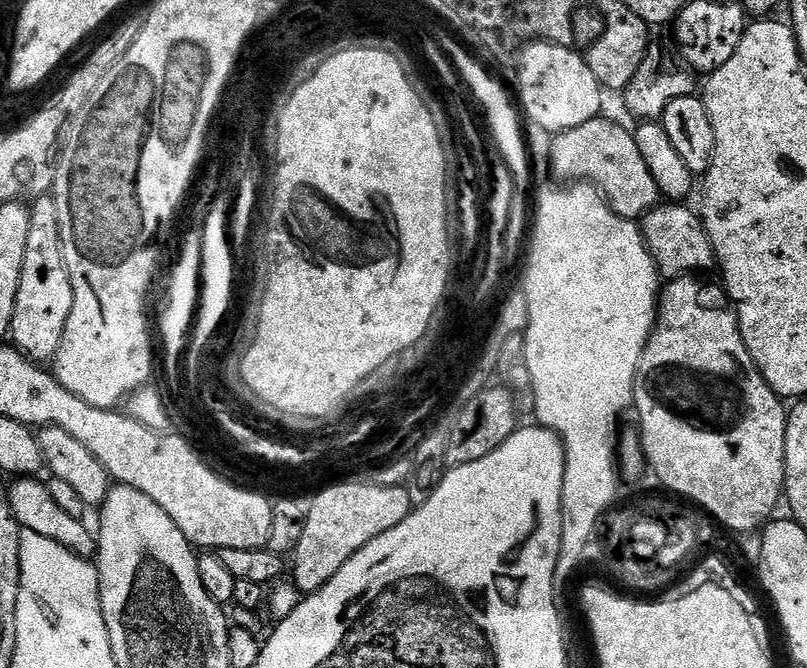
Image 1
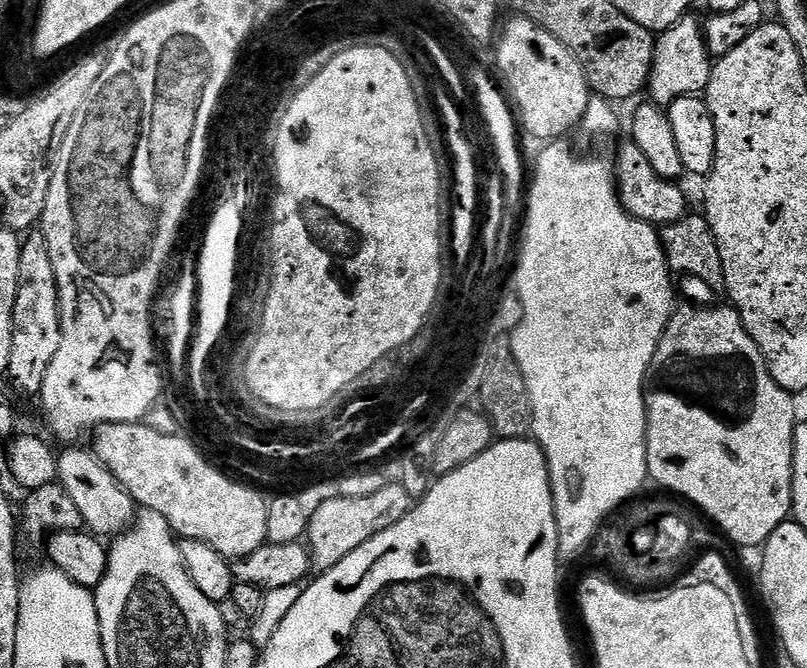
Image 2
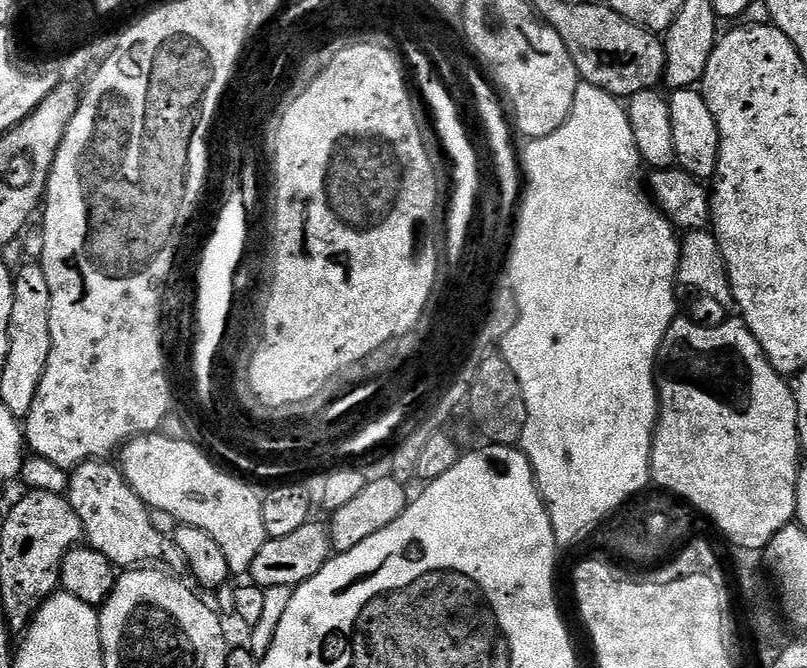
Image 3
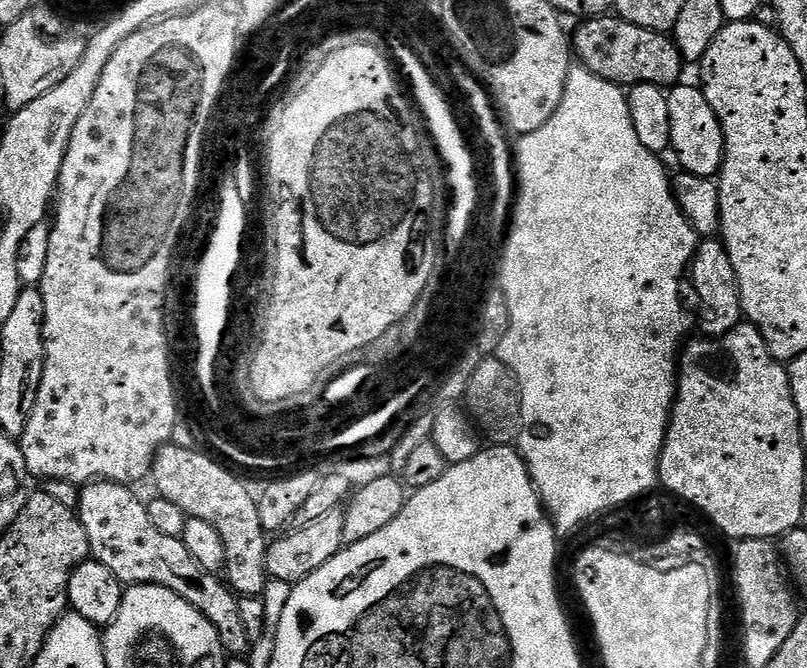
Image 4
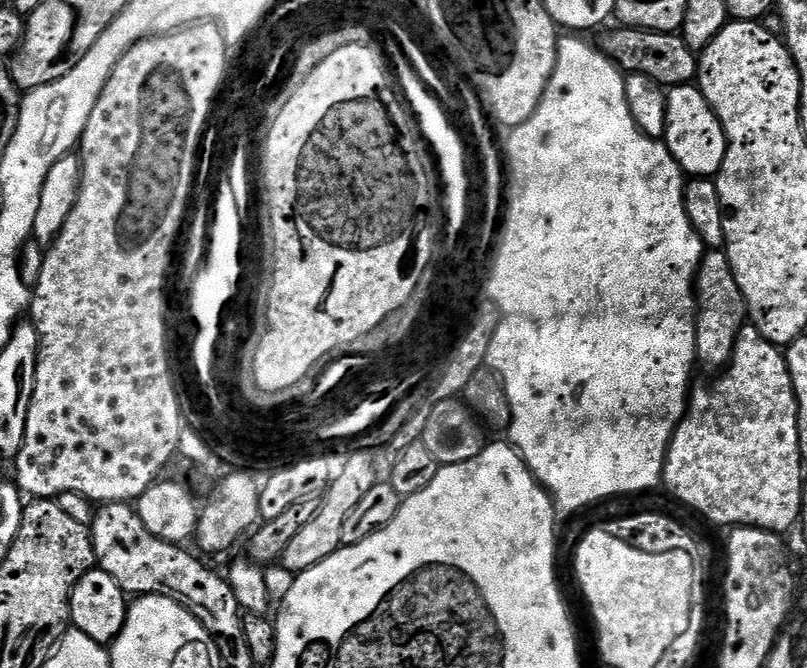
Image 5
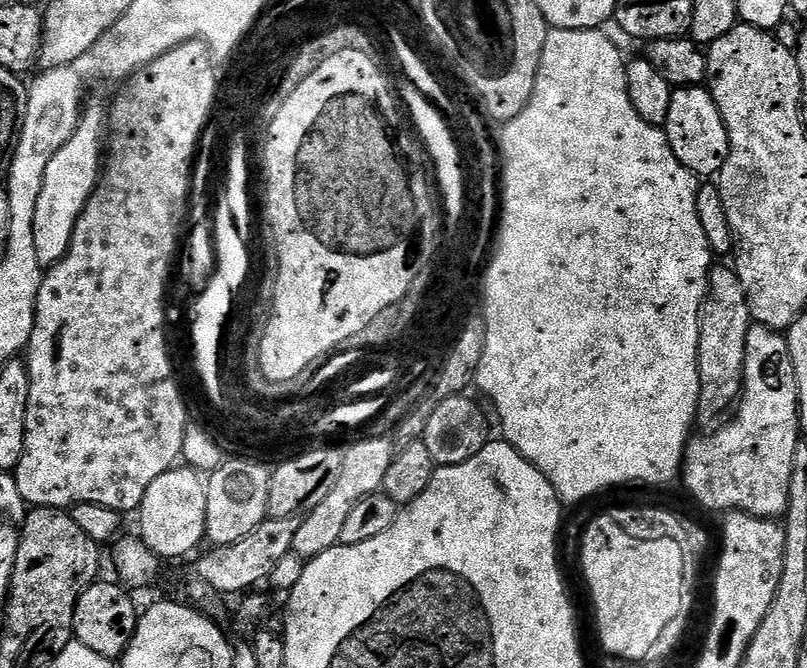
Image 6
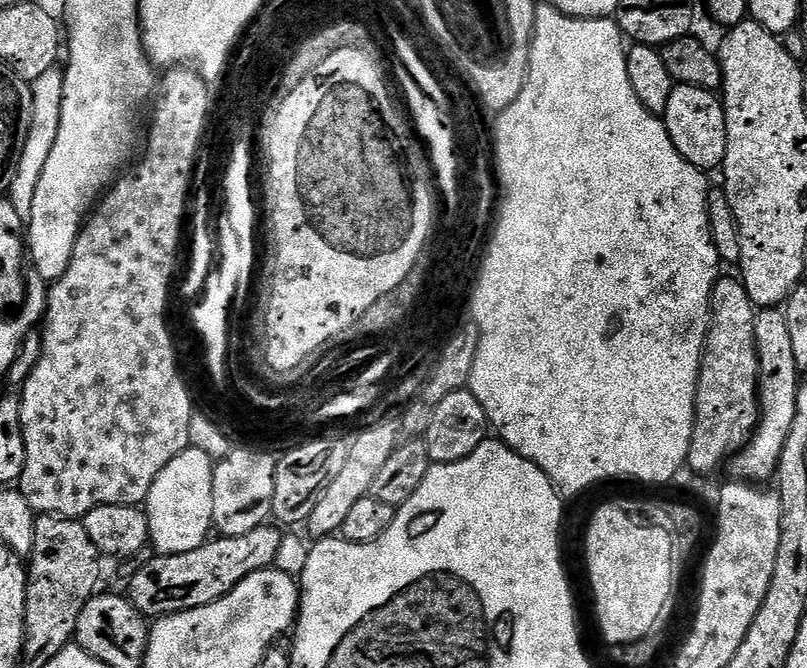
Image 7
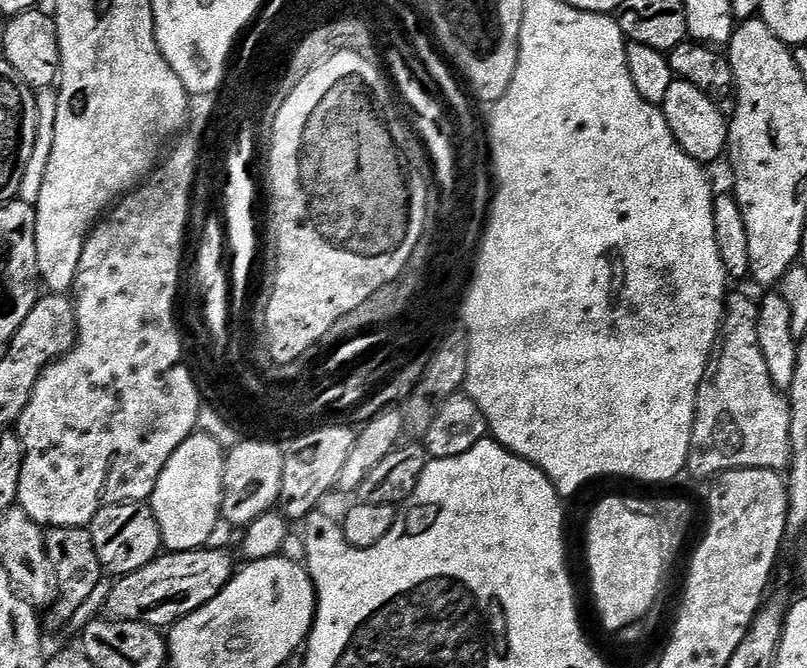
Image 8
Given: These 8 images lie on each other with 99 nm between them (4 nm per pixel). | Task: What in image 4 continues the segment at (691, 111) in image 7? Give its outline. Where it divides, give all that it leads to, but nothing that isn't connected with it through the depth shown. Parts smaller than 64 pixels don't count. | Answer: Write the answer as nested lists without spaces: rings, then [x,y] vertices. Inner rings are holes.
[[[677,83],[668,92],[671,151],[676,152],[676,160],[683,171],[715,177],[724,165],[724,131],[718,114],[714,114],[710,102],[706,102],[703,91],[684,83]]]

